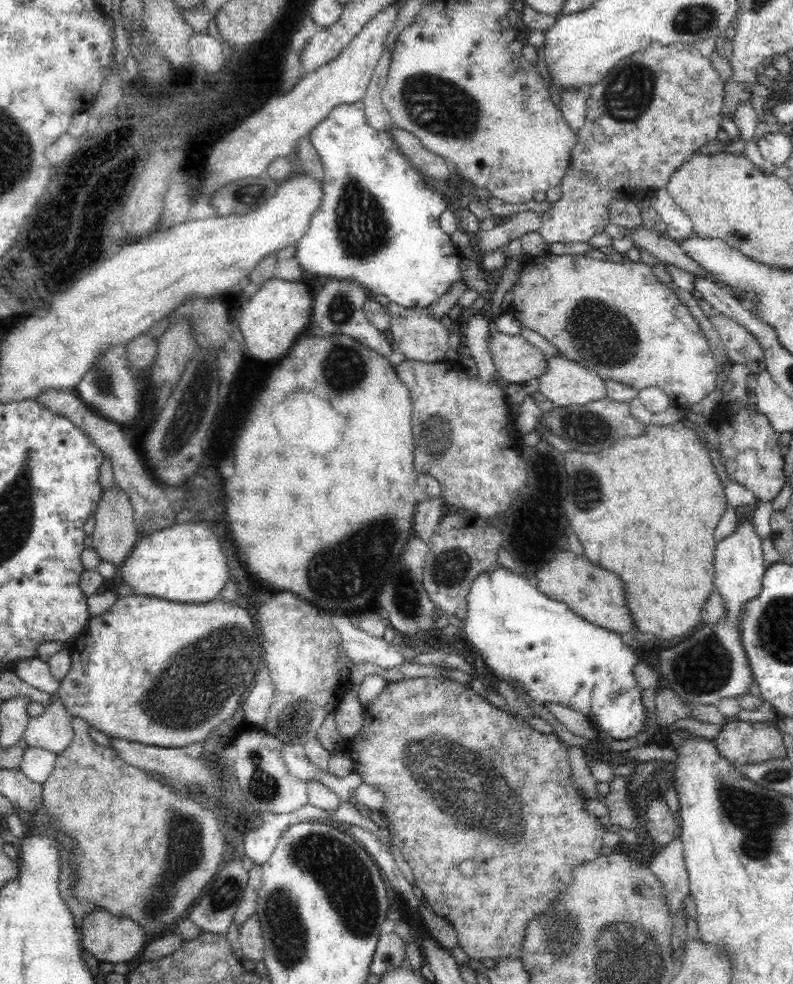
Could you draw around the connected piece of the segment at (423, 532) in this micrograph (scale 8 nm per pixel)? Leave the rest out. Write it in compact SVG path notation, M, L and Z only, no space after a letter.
M441 497L425 498L416 506L413 518L413 534L420 537L426 544L443 517L442 508L444 508L444 501Z

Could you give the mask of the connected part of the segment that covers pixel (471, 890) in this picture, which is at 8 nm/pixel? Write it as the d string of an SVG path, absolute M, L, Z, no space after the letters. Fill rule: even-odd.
M418 677L418 678L408 678L399 680L396 682L387 682L387 685L383 688L378 697L369 702L366 707L363 706L363 723L360 732L357 732L353 737L349 737L344 741L343 745L339 748L338 752L343 756L348 757L353 763L353 770L359 774L359 777L363 780L364 783L373 786L376 790L379 790L384 795L384 802L381 808L383 814L386 815L388 822L390 822L389 831L391 834L391 840L393 845L396 848L400 848L404 860L408 862L410 868L414 875L415 884L422 889L422 892L425 896L427 904L432 908L433 912L444 918L452 927L455 928L458 938L458 947L462 948L464 953L466 953L469 958L473 960L481 961L484 958L492 958L494 960L499 959L500 957L518 957L520 958L520 948L524 944L524 936L526 936L526 931L528 930L528 922L546 910L548 902L552 902L554 898L557 898L558 895L561 895L566 889L567 886L571 883L573 878L573 868L582 864L583 862L593 861L595 858L598 858L600 855L600 848L604 845L602 838L604 832L606 831L603 827L603 821L597 818L594 814L589 814L582 807L586 801L586 797L580 793L577 785L572 780L572 768L570 767L570 761L568 761L567 749L568 744L563 743L562 740L558 739L556 735L544 734L536 731L531 727L526 721L522 720L515 715L511 715L508 711L501 710L500 707L496 707L490 703L490 701L484 700L485 697L481 697L478 693L474 692L471 687L461 685L456 681L442 678L442 677ZM448 804L454 804L454 810L446 810Z

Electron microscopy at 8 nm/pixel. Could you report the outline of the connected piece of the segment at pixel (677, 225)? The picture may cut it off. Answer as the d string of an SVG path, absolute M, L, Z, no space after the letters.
M667 187L653 192L652 204L658 214L658 221L666 224L666 235L676 241L696 236L693 222L684 211L676 205L669 195Z

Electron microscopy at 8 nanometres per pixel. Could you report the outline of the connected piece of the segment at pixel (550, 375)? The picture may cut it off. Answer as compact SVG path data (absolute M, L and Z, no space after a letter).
M558 354L546 358L547 371L538 377L539 392L554 406L585 405L607 396L605 381L597 372Z

